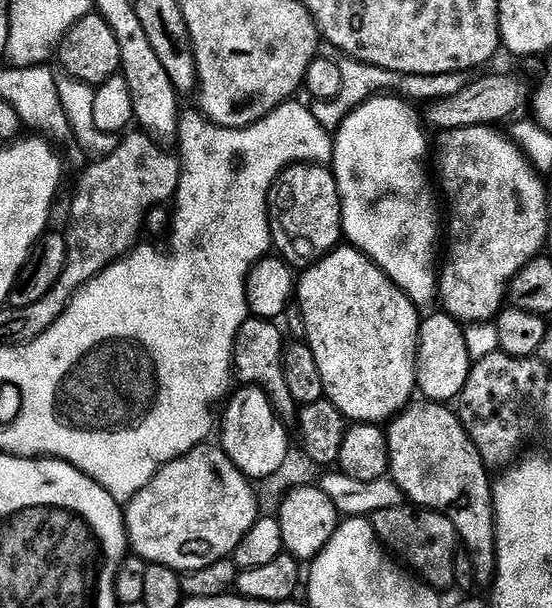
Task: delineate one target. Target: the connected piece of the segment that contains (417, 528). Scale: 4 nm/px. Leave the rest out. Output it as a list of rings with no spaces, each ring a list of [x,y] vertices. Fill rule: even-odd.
[[[401,503],[372,514],[370,520],[385,546],[393,554],[401,553],[405,557],[403,560],[417,574],[425,573],[420,575],[427,578],[437,590],[445,591],[444,589],[455,583],[458,561],[450,561],[450,553],[456,553],[452,547],[462,547],[462,542],[459,533],[456,532],[456,525],[447,512]]]

